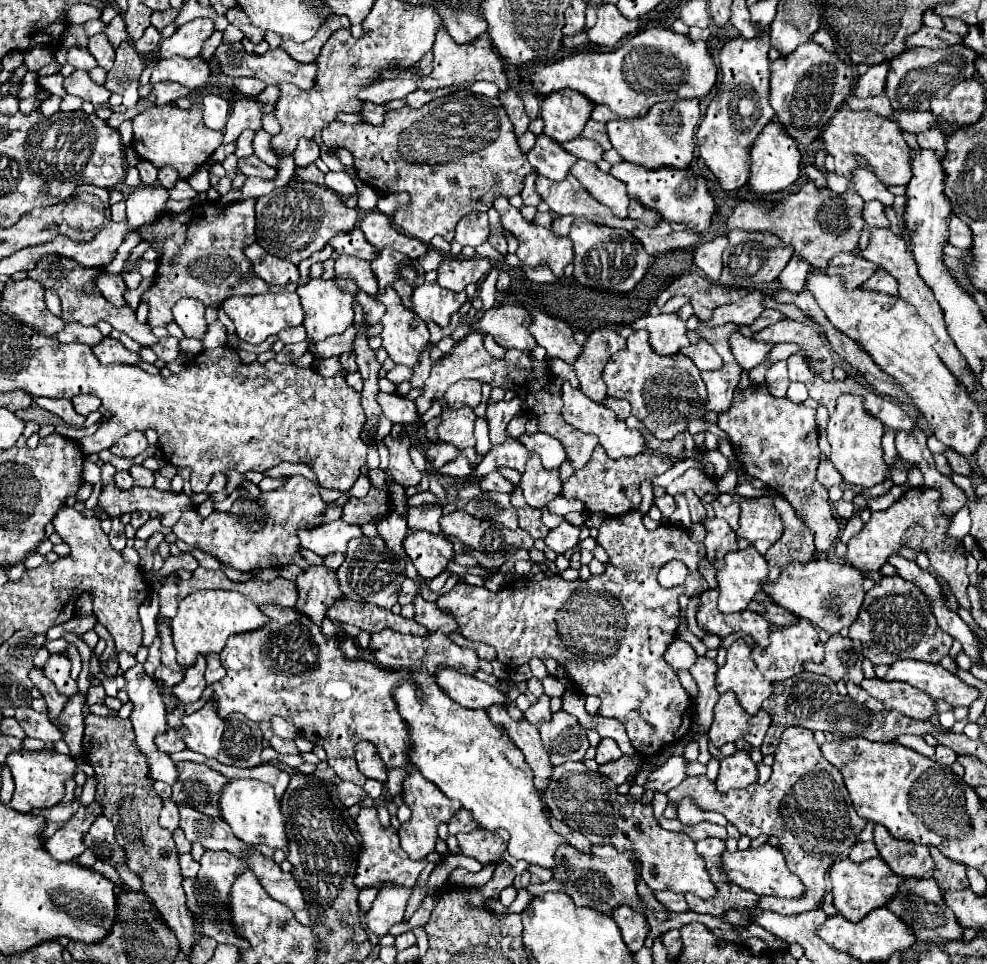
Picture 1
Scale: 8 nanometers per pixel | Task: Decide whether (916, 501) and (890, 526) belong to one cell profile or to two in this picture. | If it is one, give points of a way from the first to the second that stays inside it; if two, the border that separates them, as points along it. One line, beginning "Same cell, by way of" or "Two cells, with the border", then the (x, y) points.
Same cell, by way of (912, 516)

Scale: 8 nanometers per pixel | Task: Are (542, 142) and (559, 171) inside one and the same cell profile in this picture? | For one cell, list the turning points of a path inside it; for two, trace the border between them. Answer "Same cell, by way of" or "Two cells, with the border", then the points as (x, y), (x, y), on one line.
Same cell, by way of (554, 161)

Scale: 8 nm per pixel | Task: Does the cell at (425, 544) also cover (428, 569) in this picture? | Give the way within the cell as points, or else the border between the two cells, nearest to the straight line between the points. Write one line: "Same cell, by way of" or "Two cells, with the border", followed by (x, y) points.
Same cell, by way of (425, 557)

